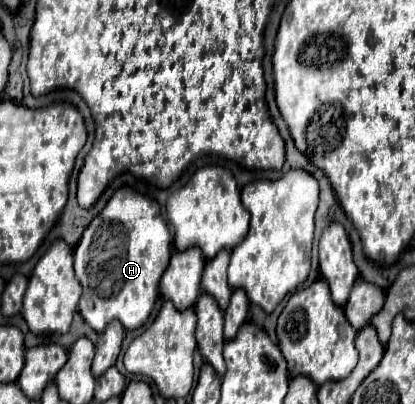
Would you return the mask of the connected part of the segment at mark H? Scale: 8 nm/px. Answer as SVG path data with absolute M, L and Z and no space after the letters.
M127 185L119 187L113 193L113 197L107 201L103 211L83 231L81 241L75 247L75 255L73 255L75 257L75 275L83 287L83 295L79 301L79 313L83 315L83 319L97 333L103 333L107 323L113 319L121 321L125 329L141 327L153 311L155 299L159 295L159 279L169 263L171 251L173 251L171 235L169 235L165 219L161 217L159 203L147 195L133 191Z

